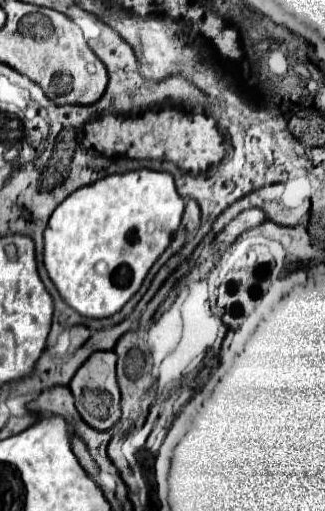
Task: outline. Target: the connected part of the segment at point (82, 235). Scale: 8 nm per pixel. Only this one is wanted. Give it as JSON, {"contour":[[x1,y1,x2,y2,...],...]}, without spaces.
{"contour":[[133,170,125,174,111,174,95,184,83,186,55,208,45,228,45,268,61,298,87,318,107,318,119,312,129,298,143,284,153,262,165,252,175,230,181,224,185,212,185,200,175,188,175,180,169,172]]}

